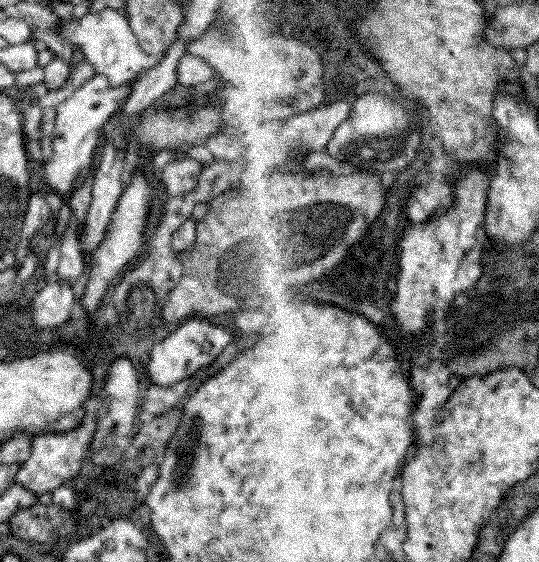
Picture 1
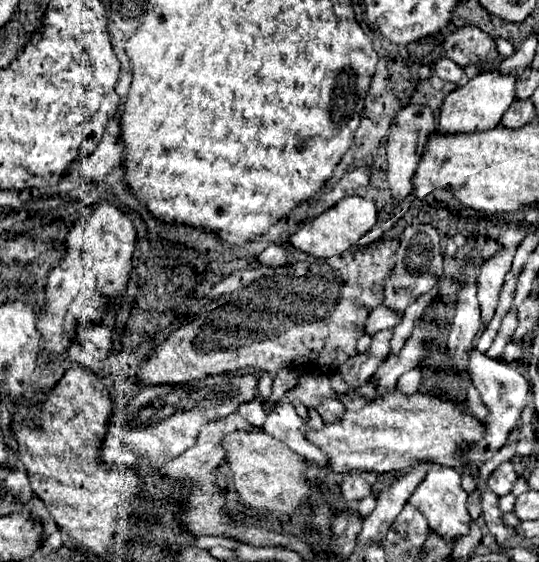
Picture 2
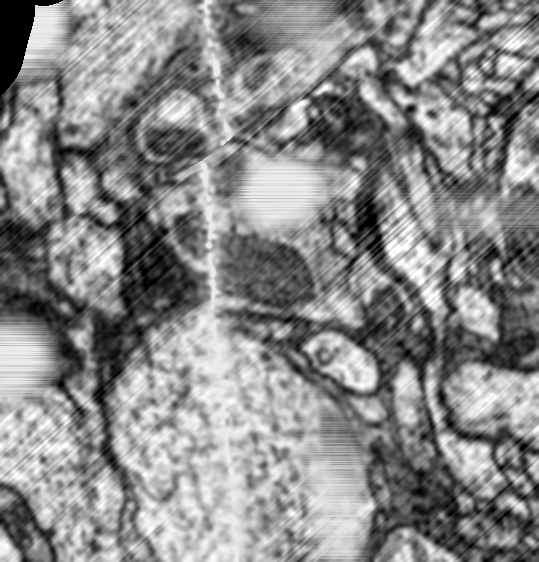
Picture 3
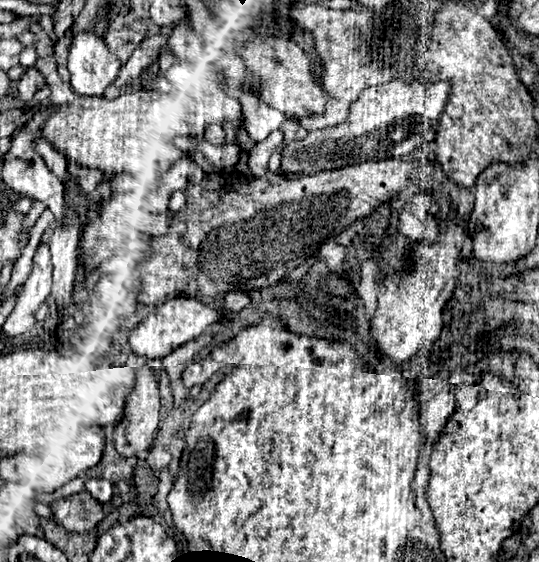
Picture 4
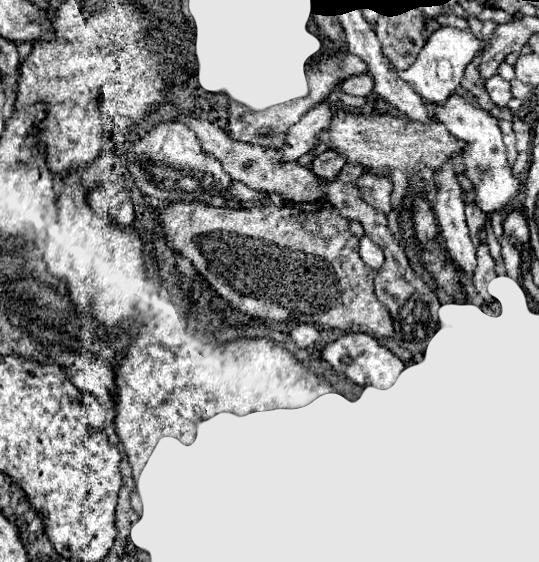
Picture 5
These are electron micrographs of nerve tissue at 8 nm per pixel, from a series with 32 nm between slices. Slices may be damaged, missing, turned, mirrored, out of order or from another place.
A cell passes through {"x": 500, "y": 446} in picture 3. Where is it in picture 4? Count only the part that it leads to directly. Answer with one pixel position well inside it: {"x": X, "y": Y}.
{"x": 12, "y": 471}

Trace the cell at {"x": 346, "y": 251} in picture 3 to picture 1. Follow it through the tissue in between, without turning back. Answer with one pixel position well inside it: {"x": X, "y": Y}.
{"x": 186, "y": 238}

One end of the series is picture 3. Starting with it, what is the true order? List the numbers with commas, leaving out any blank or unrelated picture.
3, 1, 5, 2, 4

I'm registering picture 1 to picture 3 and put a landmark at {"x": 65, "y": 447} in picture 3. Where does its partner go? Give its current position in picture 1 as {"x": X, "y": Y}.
{"x": 460, "y": 441}

